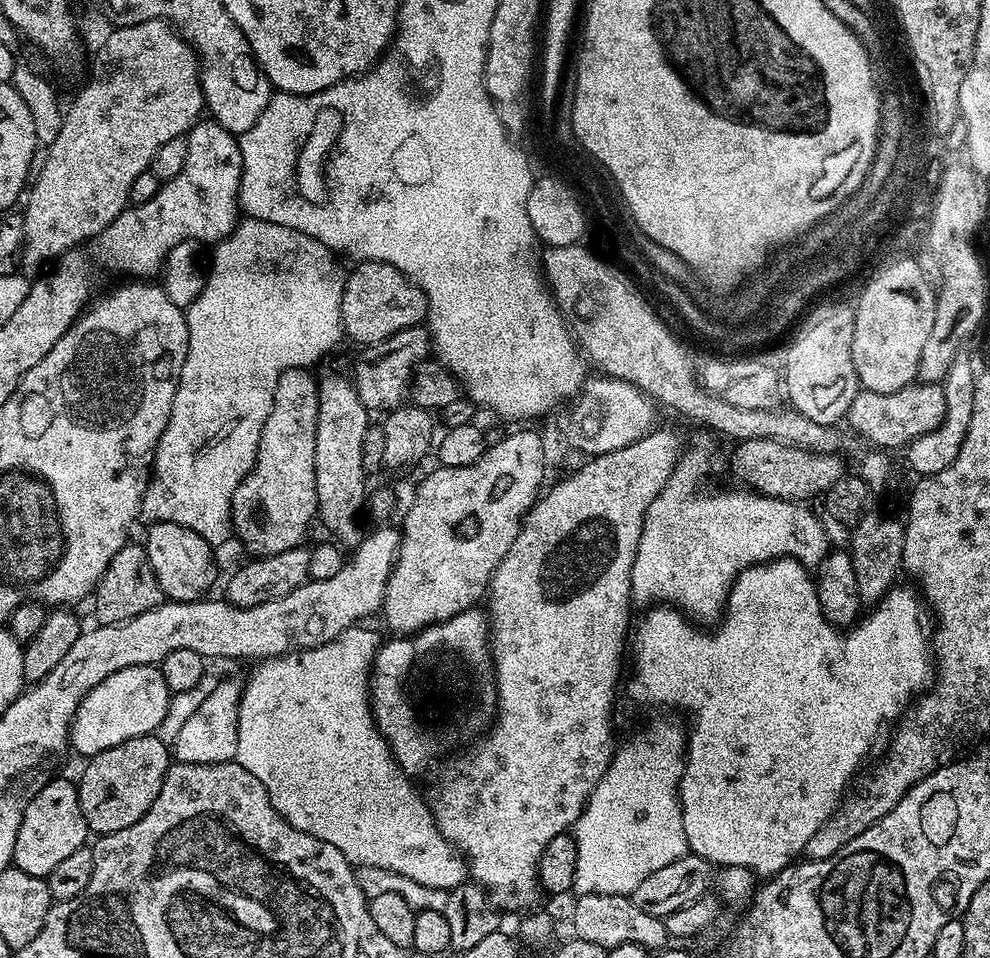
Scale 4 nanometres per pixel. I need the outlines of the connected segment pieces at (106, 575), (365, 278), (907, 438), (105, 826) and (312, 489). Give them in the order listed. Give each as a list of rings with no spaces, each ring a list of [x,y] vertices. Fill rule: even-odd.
[[[143,543],[124,544],[122,550],[118,550],[118,554],[110,558],[110,566],[106,566],[102,578],[97,582],[91,600],[92,608],[96,611],[97,625],[121,624],[165,603],[164,591],[158,586],[158,578],[154,578],[154,566],[150,566],[150,558],[146,554]]]
[[[366,260],[355,265],[356,268],[347,273],[342,294],[342,322],[344,332],[360,346],[377,344],[407,328],[423,325],[428,318],[428,299],[424,291],[411,280],[408,280],[394,266],[381,260]]]
[[[913,382],[894,394],[878,394],[877,392],[856,393],[854,402],[850,402],[850,410],[846,417],[846,424],[849,424],[858,435],[864,440],[869,440],[869,445],[880,450],[893,450],[892,448],[903,449],[912,441],[930,434],[946,418],[946,394],[940,384],[925,384]]]
[[[159,735],[130,738],[118,746],[110,746],[91,757],[78,779],[82,814],[92,834],[107,834],[126,830],[138,822],[154,806],[158,790],[168,773],[170,748],[159,740]]]
[[[287,368],[278,378],[278,390],[274,390],[274,406],[270,406],[270,418],[266,418],[266,426],[262,430],[262,438],[258,442],[258,454],[256,455],[256,464],[246,474],[246,478],[236,487],[234,498],[232,499],[232,531],[235,539],[240,539],[244,543],[244,548],[253,557],[273,556],[282,554],[282,550],[299,548],[305,543],[304,535],[308,532],[308,523],[317,519],[316,511],[316,483],[314,482],[314,442],[316,441],[316,427],[318,426],[318,390],[320,385],[315,375],[307,368]]]

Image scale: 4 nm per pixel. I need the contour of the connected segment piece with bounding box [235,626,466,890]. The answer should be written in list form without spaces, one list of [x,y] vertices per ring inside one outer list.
[[[353,626],[347,628],[342,634],[338,634],[338,638],[334,638],[330,642],[325,644],[319,644],[313,648],[302,648],[299,652],[290,652],[283,656],[273,656],[270,660],[265,660],[259,665],[260,668],[252,677],[249,678],[248,684],[243,685],[242,693],[240,696],[240,713],[238,714],[238,750],[236,751],[235,763],[241,764],[246,770],[250,770],[250,774],[254,774],[254,778],[258,778],[258,782],[262,782],[262,786],[266,786],[266,794],[270,794],[270,802],[274,806],[274,810],[278,810],[278,814],[282,814],[282,818],[286,822],[290,822],[290,826],[294,826],[298,830],[302,830],[306,834],[310,834],[314,838],[322,838],[322,842],[330,842],[330,846],[335,846],[337,850],[342,850],[342,854],[348,861],[353,864],[356,868],[364,866],[374,866],[381,867],[382,870],[393,871],[394,874],[400,874],[404,878],[410,878],[413,882],[418,882],[421,886],[426,887],[438,887],[451,890],[457,888],[466,880],[466,860],[462,855],[460,849],[454,847],[448,839],[445,838],[443,834],[438,830],[438,826],[434,822],[432,817],[432,810],[427,799],[424,800],[422,797],[416,793],[416,788],[414,785],[413,777],[408,776],[405,772],[400,769],[400,763],[394,759],[392,756],[392,747],[388,745],[388,740],[386,737],[380,733],[378,726],[376,725],[376,720],[372,717],[372,702],[370,699],[370,677],[372,674],[372,664],[376,661],[376,653],[380,650],[380,645],[382,643],[382,636],[379,636],[376,632],[371,632],[370,629],[364,628],[368,626]]]

